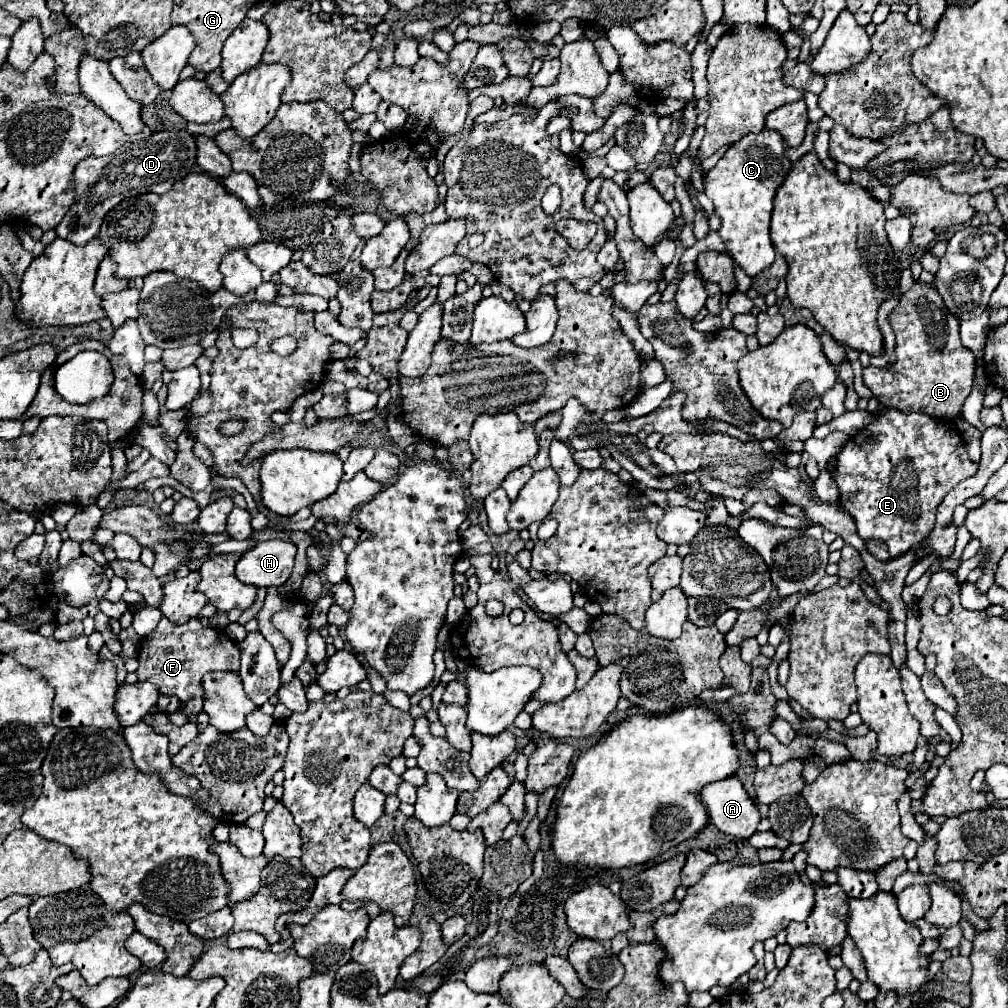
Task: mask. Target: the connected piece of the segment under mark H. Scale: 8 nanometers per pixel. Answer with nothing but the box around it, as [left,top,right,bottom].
[235,538,297,588]

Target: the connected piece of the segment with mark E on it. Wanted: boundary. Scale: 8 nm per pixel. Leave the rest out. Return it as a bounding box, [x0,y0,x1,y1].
[833,406,977,558]

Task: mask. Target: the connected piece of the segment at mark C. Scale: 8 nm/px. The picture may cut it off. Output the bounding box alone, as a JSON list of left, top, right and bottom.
[703,128,791,278]

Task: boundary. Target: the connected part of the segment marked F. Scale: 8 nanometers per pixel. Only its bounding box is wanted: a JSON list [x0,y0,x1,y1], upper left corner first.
[137,616,239,716]

